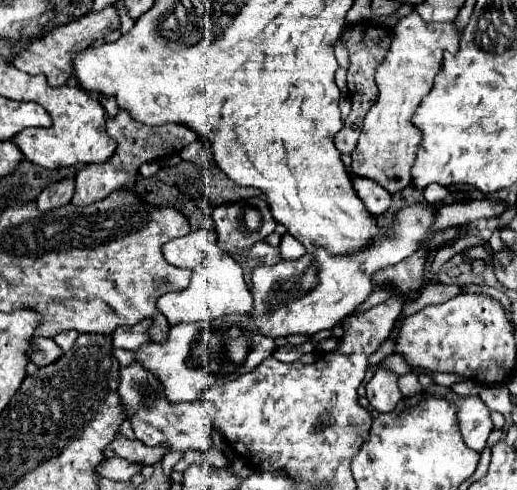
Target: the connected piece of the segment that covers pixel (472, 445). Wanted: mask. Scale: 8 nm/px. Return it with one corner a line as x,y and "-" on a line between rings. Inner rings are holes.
433,385
431,389
433,389
435,397
443,397
443,399
447,397
457,407
457,419
459,419
459,427
461,427
465,445
469,449
481,453
489,433
493,431
491,413
485,407
485,403
479,397
461,397
457,393
453,393
451,387

